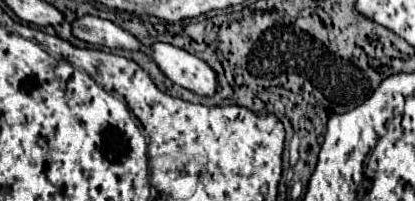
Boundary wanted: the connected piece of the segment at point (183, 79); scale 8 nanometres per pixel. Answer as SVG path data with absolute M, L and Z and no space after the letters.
M154 44L152 60L178 86L188 88L200 96L214 96L218 90L216 72L200 58L188 54L172 44Z

